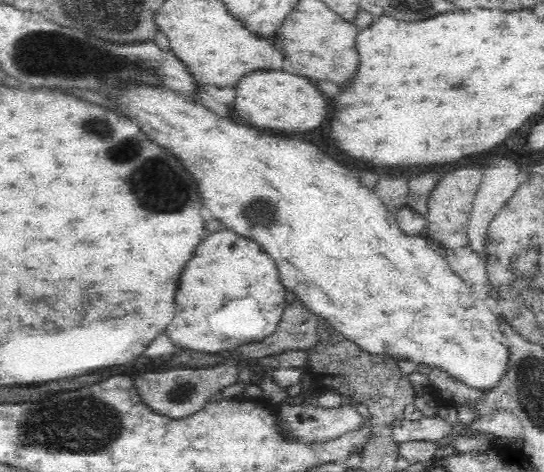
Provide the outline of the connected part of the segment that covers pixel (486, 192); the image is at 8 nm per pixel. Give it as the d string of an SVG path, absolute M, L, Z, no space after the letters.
M504 159L504 161L500 161L498 165L488 165L488 167L484 167L482 170L482 181L480 187L478 188L477 194L475 195L475 200L473 201L467 231L470 243L469 249L473 253L476 253L480 259L486 262L488 260L488 229L494 220L494 216L502 209L502 206L516 193L516 190L521 184L518 182L518 177L520 177L520 166L516 165L514 161L506 161L506 159Z

